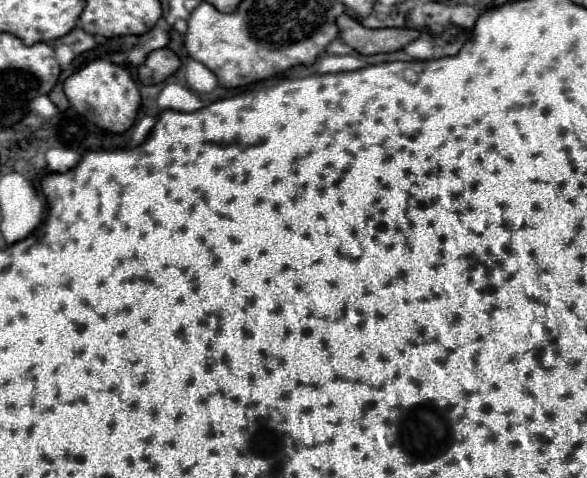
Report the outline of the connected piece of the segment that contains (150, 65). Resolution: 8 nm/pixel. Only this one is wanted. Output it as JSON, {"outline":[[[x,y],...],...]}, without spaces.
{"outline":[[[169,47],[157,49],[149,53],[147,61],[139,67],[139,81],[145,85],[163,83],[179,69],[179,65],[181,65],[181,59]]]}

